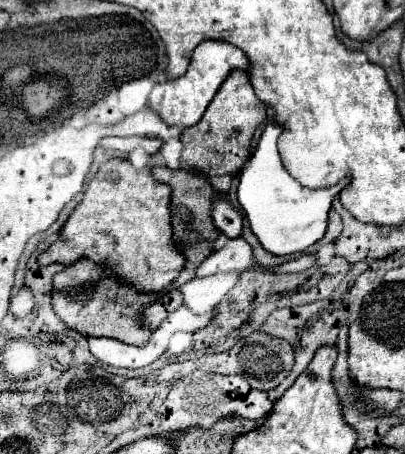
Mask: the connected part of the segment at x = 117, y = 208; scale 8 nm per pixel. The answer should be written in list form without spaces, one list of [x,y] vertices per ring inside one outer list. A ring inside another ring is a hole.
[[[111,158],[101,168],[97,170],[95,178],[87,184],[87,192],[81,200],[81,204],[73,210],[65,226],[61,228],[57,240],[37,256],[39,266],[47,264],[73,264],[79,258],[89,258],[93,262],[99,262],[107,268],[111,268],[119,278],[125,282],[135,284],[139,290],[151,290],[159,292],[165,286],[169,286],[179,270],[185,264],[185,258],[175,250],[171,242],[171,220],[169,220],[169,198],[171,198],[171,188],[167,184],[161,184],[153,180],[151,168],[137,170],[131,166],[129,160],[123,158]]]

